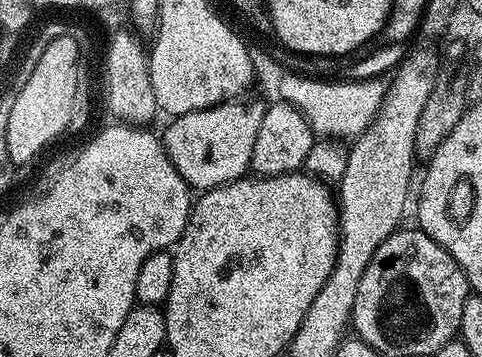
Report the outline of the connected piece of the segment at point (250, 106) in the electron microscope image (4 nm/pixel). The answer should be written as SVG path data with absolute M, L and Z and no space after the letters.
M237 97L201 111L175 116L162 131L164 151L174 169L187 181L189 188L203 193L213 187L222 187L235 179L245 178L251 168L251 154L257 140L258 129L266 110L260 99Z

